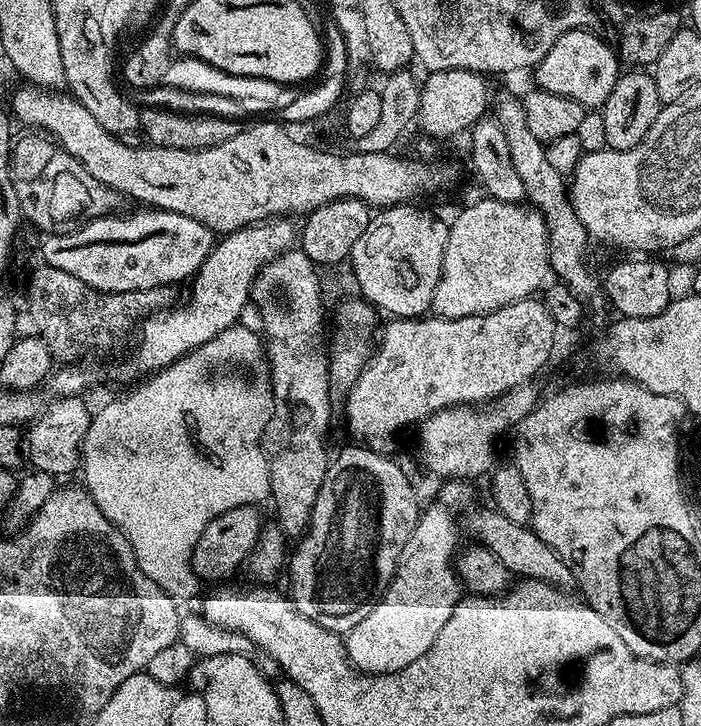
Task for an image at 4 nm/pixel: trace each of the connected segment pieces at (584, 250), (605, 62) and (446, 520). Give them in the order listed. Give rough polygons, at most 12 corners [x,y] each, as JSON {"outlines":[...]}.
{"outlines":[[[519,99],[494,104],[527,203],[544,215],[548,266],[582,302],[601,299],[569,185]],[[575,28],[536,65],[535,87],[603,109],[622,74],[613,45]],[[444,505],[421,511],[383,600],[346,634],[361,673],[434,646],[462,598]]]}

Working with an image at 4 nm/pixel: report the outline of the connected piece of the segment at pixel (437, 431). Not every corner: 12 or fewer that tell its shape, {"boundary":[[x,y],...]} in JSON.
{"boundary":[[531,383],[418,425],[436,476],[485,475],[492,447],[536,407]]}

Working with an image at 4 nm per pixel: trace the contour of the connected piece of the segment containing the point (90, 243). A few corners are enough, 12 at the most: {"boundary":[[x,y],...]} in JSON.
{"boundary":[[151,206],[48,234],[43,263],[99,292],[187,281],[214,234]]}

